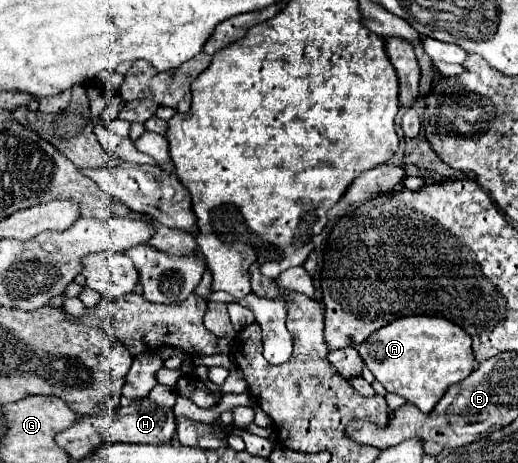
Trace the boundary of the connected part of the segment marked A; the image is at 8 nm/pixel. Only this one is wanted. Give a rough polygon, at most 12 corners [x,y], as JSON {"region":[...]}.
{"region":[[444,317],[392,321],[358,353],[388,393],[430,413],[474,371]]}

